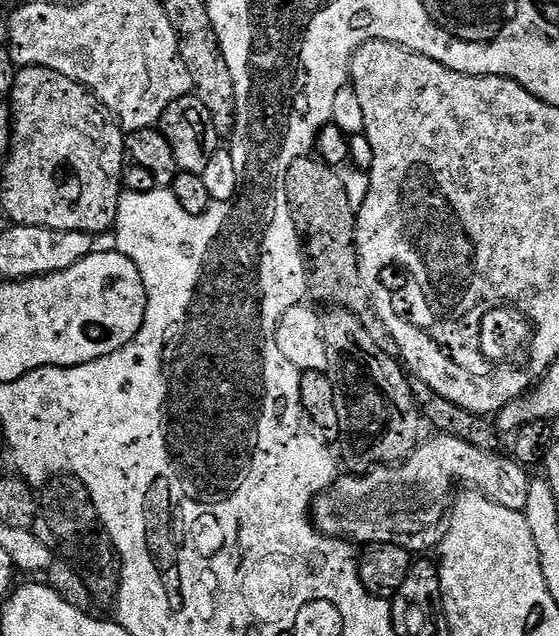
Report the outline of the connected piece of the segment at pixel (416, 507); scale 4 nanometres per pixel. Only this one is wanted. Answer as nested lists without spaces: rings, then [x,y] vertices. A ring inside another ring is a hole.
[[[438,433],[428,441],[423,440],[409,457],[395,466],[380,465],[369,473],[339,476],[334,484],[314,498],[312,520],[318,532],[325,537],[349,539],[362,547],[376,543],[392,543],[393,546],[404,547],[411,553],[426,551],[433,546],[435,548],[441,540],[442,526],[453,504],[452,484],[456,481],[474,485],[478,488],[475,490],[483,496],[508,510],[525,510],[531,476],[527,475],[529,472],[517,461],[506,457],[502,456],[502,453],[480,450],[458,438]]]

